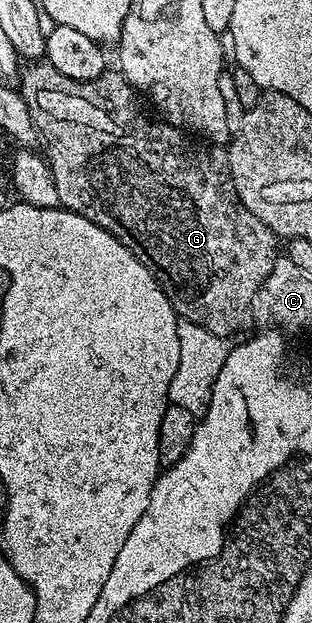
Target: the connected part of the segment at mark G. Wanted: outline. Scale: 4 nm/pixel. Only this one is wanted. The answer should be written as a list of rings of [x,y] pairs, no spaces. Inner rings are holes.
[[[32,61],[19,72],[18,90],[25,102],[28,103],[39,142],[41,144],[44,142],[42,151],[54,173],[54,186],[58,188],[60,207],[66,211],[73,211],[75,215],[91,219],[93,223],[100,226],[102,231],[110,232],[122,246],[130,249],[130,253],[134,253],[134,257],[138,257],[138,261],[142,261],[142,265],[146,265],[146,269],[150,269],[150,273],[166,293],[170,305],[181,320],[198,325],[210,333],[236,337],[236,334],[247,323],[250,323],[254,297],[260,286],[264,284],[264,279],[270,277],[270,273],[274,269],[278,258],[278,252],[276,252],[278,236],[265,223],[258,221],[258,217],[254,217],[254,213],[250,213],[250,209],[246,209],[246,205],[242,205],[242,201],[238,197],[238,189],[234,189],[227,150],[220,145],[209,145],[207,142],[197,141],[191,134],[181,131],[180,128],[172,126],[167,121],[155,123],[136,104],[137,92],[116,69],[105,70],[104,74],[96,78],[93,83],[79,83],[73,79],[62,77],[62,73],[58,73],[58,69],[51,67],[47,61]]]

